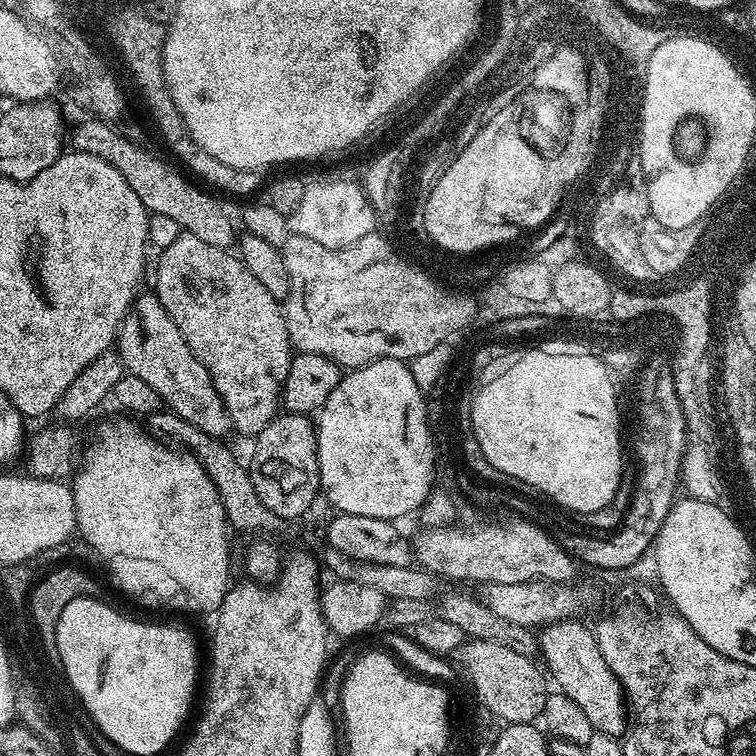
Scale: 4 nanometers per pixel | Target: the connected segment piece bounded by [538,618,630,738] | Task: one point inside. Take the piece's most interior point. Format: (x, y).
(572, 660)

